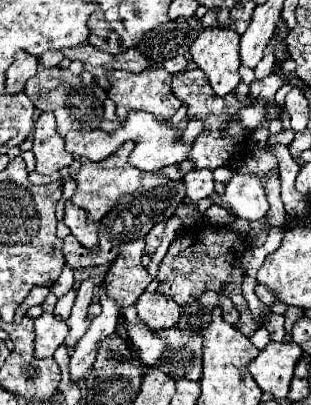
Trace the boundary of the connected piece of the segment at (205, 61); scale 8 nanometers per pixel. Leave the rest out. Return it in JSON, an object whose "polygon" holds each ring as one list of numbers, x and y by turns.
{"polygon":[[207,27,191,45,191,57,209,75,217,95,227,95,239,85,239,35,233,29]]}

